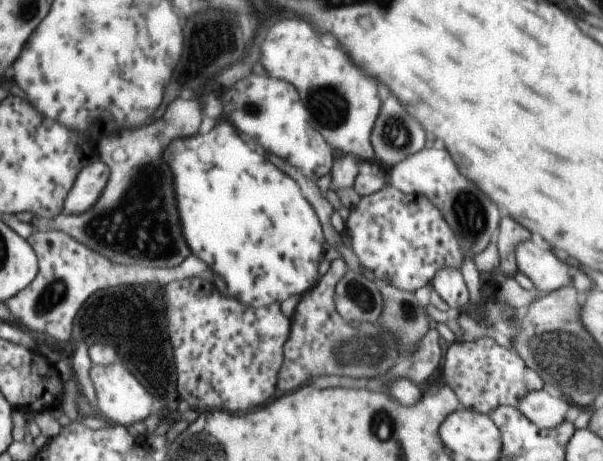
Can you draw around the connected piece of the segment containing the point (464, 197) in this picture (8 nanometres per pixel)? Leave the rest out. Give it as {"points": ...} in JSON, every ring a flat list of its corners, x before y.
{"points":[[424,148,404,158,404,162,400,162,398,166,394,166,390,172,386,173,386,182,396,187,396,190,403,191,404,194,412,194,413,197,416,194,422,194,433,207,436,207,437,211,440,211,440,214,443,214,444,222,451,226,452,234,459,239,459,245,466,252,463,262,460,262,459,271,467,286,468,300,474,308,479,308,478,304,481,300,479,293,483,284,474,268,472,258,497,238,500,218,498,218,496,204,490,198,486,198,468,178,464,178,458,172,456,164,452,162,450,154,444,148,440,150]]}

